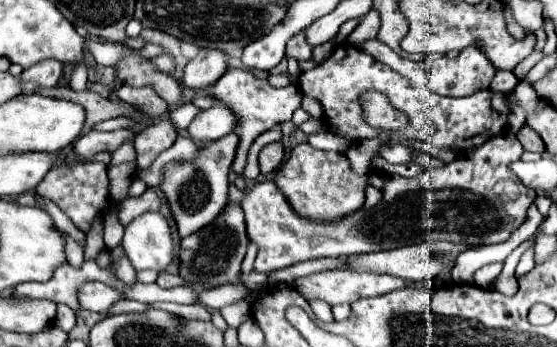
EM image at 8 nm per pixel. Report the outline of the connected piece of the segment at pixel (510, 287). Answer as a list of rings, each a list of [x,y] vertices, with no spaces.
[[[533,235],[529,241],[521,243],[521,247],[517,247],[517,249],[515,249],[507,259],[505,259],[501,275],[495,279],[495,283],[491,283],[491,285],[489,285],[489,289],[495,289],[495,291],[499,291],[499,293],[503,293],[503,295],[507,295],[507,297],[513,297],[513,295],[517,293],[515,267],[517,267],[517,263],[519,263],[521,253],[523,253],[529,245],[533,245],[533,243],[535,243],[535,235]]]

